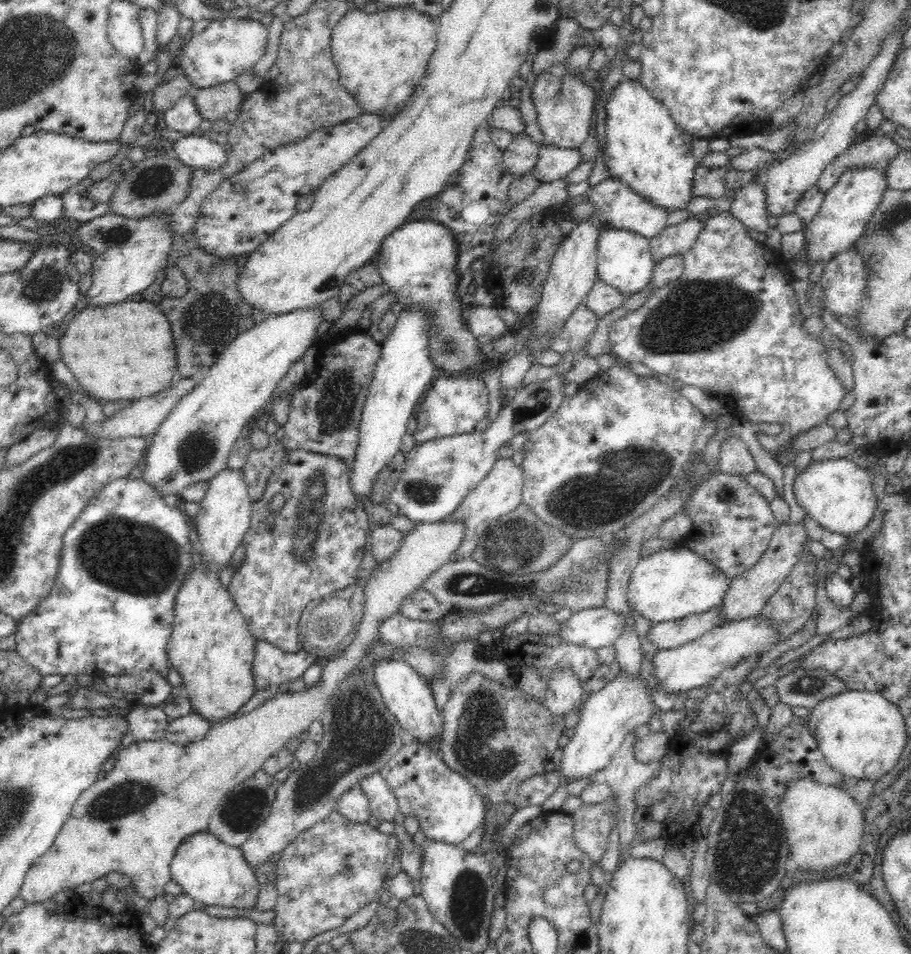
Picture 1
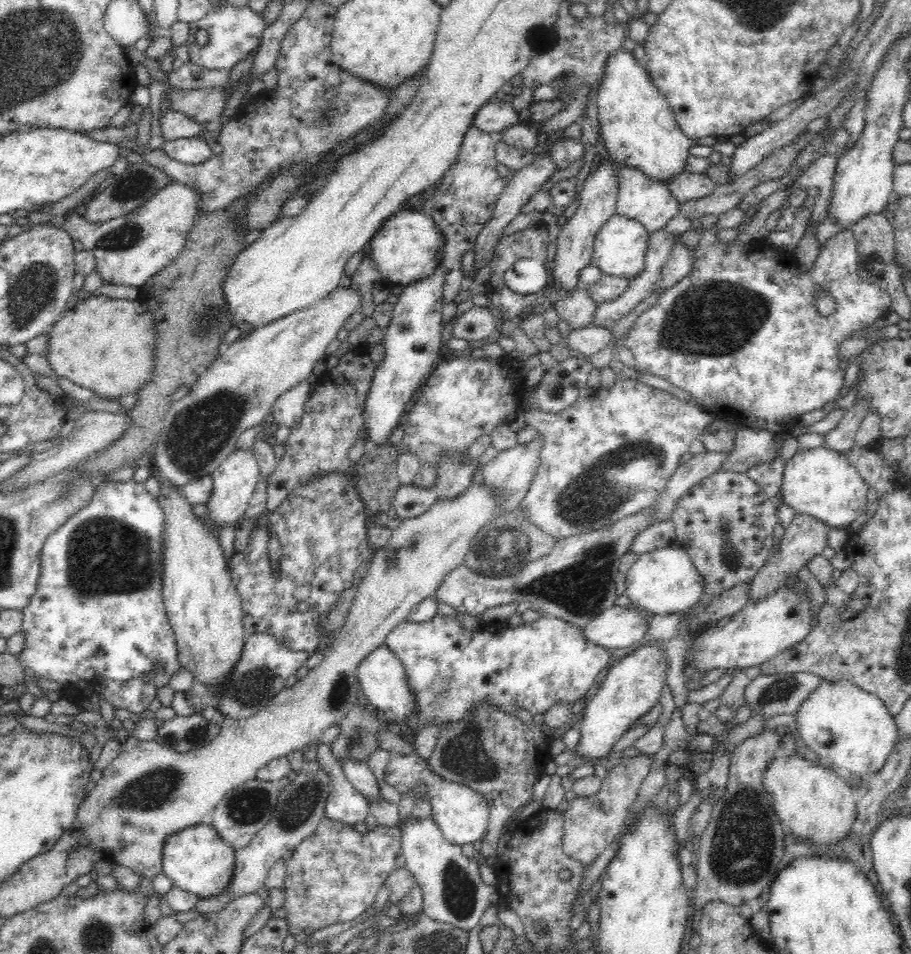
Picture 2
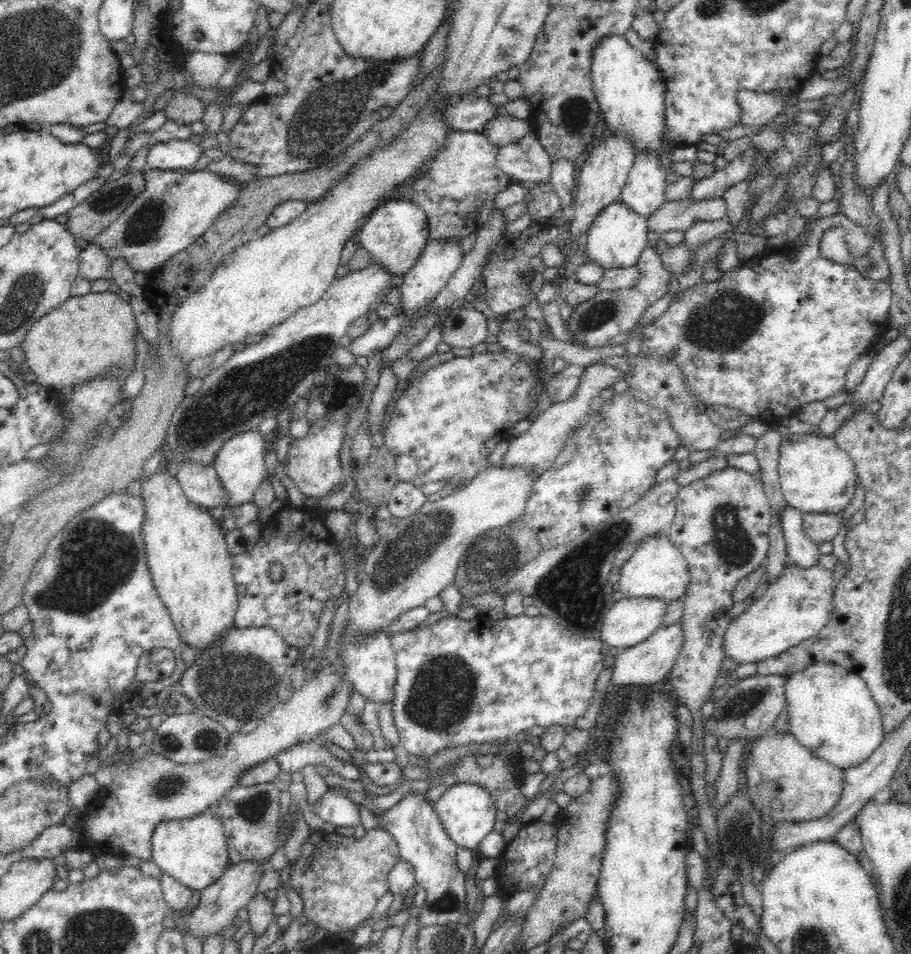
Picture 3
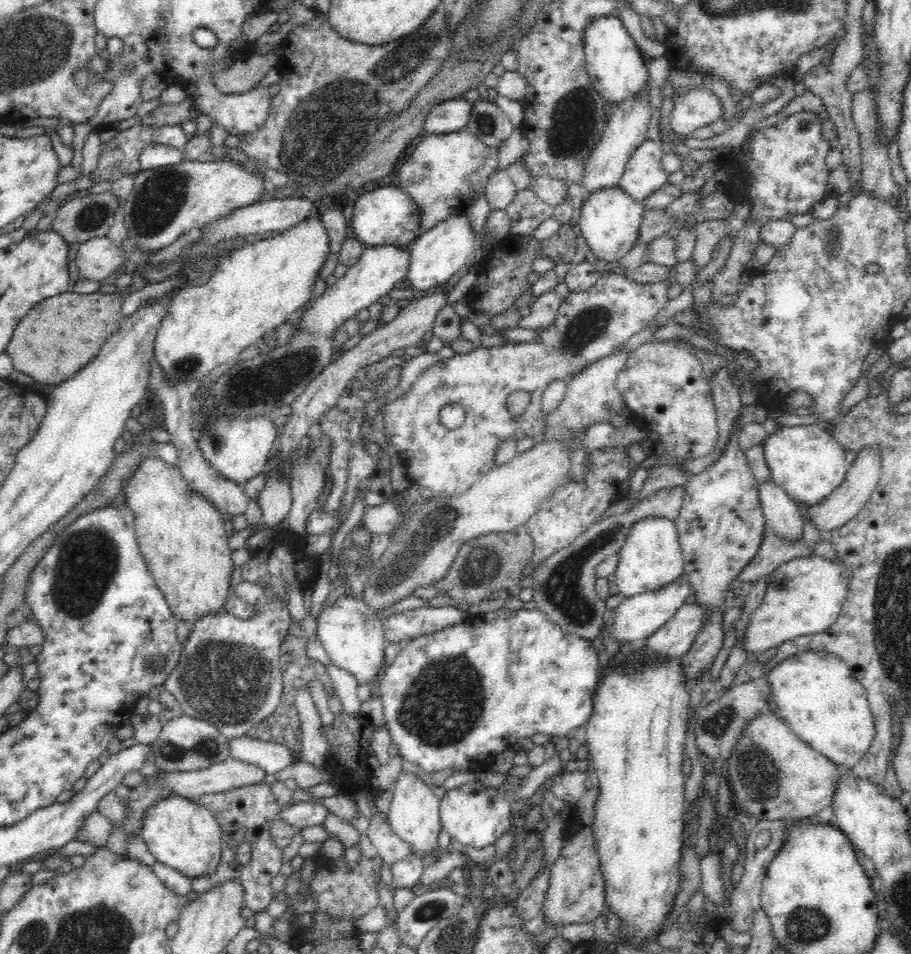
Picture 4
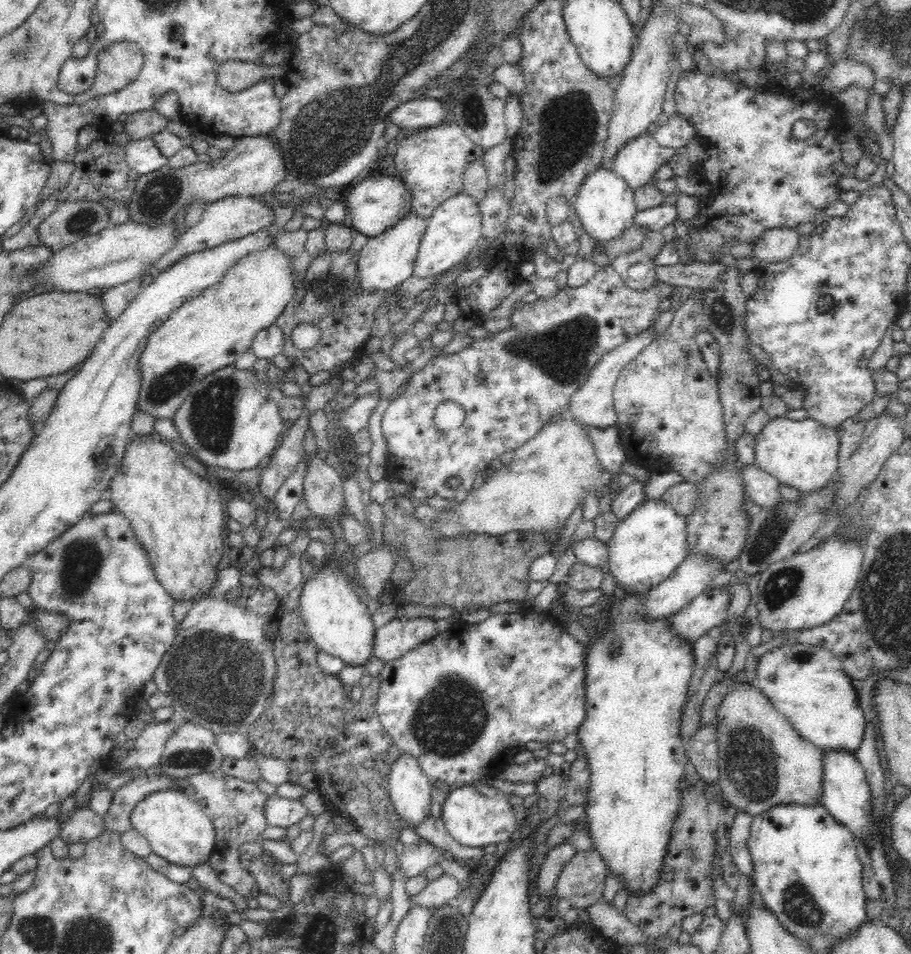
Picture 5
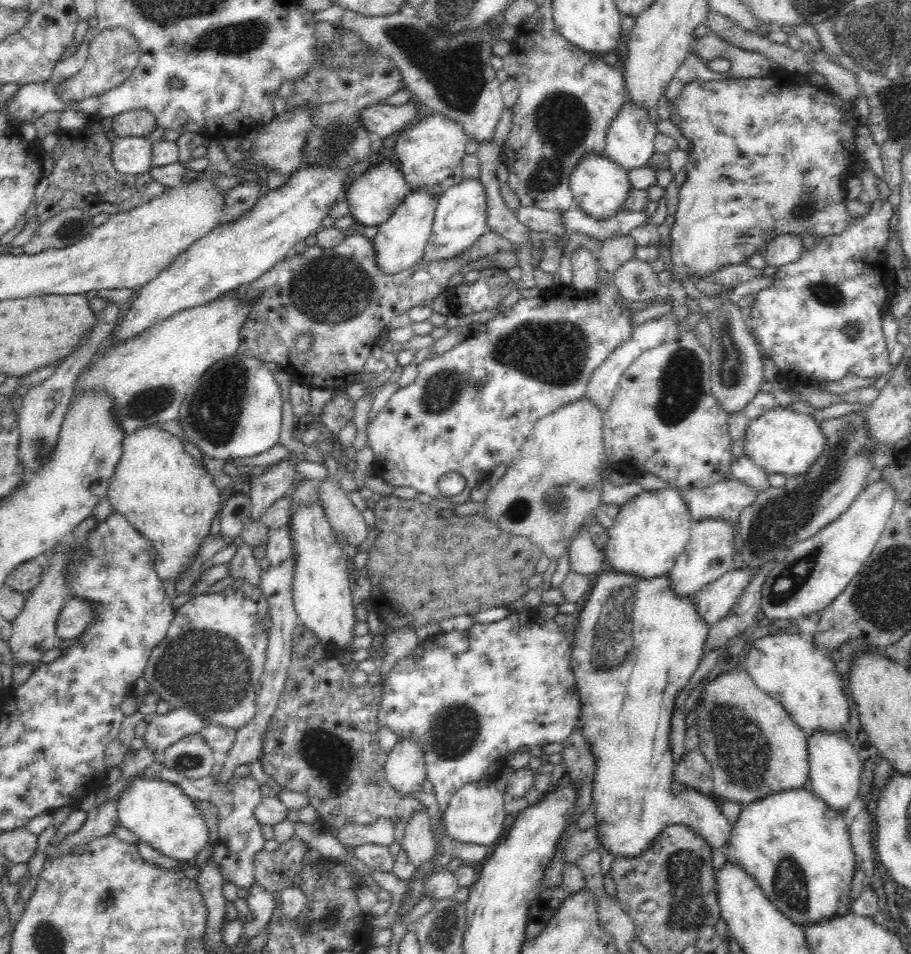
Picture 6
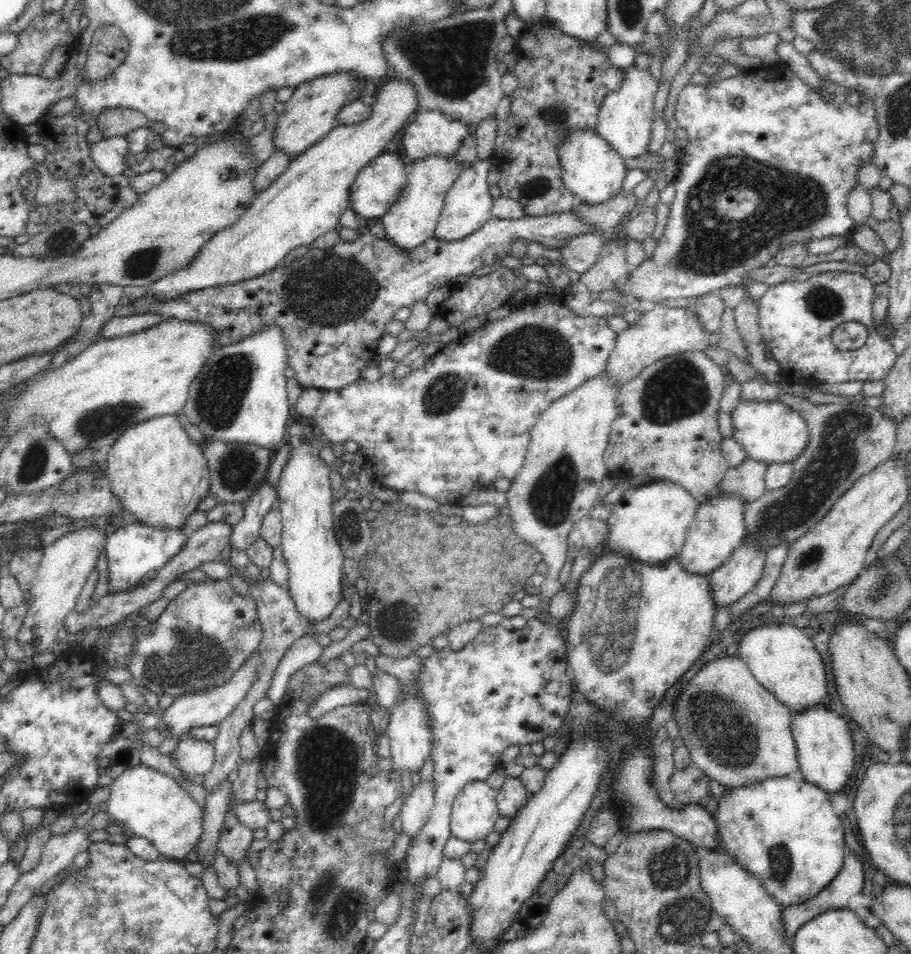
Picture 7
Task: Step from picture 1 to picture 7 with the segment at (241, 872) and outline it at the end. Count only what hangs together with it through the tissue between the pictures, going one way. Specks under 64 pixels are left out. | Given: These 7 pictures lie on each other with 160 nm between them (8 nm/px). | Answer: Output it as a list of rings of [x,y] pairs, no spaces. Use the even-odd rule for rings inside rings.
[[[140,763],[114,778],[108,789],[110,795],[103,809],[114,823],[133,835],[143,836],[168,858],[193,857],[203,833],[203,808],[173,776]]]

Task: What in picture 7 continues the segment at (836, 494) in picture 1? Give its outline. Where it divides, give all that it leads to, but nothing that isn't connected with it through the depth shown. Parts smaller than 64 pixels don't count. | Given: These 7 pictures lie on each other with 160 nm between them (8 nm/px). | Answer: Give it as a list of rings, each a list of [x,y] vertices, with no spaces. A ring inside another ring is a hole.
[[[740,400],[730,412],[732,434],[738,444],[754,460],[772,462],[794,462],[808,444],[808,425],[798,411],[794,411],[780,400]]]

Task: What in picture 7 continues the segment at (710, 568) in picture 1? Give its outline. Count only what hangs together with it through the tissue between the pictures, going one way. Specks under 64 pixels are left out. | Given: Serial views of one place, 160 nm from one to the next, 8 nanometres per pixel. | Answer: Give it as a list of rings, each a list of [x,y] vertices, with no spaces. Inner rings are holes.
[[[654,479],[642,486],[626,489],[607,517],[610,551],[648,564],[661,564],[682,550],[688,527],[698,503],[676,482]]]

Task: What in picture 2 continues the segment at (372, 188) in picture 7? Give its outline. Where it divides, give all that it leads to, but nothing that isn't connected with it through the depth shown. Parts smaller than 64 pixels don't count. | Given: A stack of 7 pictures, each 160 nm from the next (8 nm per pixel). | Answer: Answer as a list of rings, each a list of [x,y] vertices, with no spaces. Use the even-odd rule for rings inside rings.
[[[404,206],[380,222],[378,230],[370,238],[368,258],[374,262],[384,280],[406,286],[432,274],[432,270],[442,263],[444,244],[444,235],[430,215],[423,210],[410,210]]]

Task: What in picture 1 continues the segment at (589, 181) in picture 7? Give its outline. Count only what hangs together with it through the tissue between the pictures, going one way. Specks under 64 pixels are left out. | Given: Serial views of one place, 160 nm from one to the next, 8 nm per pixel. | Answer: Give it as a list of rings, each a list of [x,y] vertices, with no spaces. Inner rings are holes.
[[[604,227],[602,229],[597,247],[597,273],[604,282],[610,283],[630,297],[648,286],[654,266],[649,238],[623,228]]]

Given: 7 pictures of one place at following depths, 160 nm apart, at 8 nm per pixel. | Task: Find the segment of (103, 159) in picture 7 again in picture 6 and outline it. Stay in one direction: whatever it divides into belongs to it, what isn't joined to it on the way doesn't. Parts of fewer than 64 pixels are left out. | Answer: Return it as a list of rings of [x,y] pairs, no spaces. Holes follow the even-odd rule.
[[[116,137],[111,162],[117,174],[140,175],[151,169],[151,144],[143,137]]]

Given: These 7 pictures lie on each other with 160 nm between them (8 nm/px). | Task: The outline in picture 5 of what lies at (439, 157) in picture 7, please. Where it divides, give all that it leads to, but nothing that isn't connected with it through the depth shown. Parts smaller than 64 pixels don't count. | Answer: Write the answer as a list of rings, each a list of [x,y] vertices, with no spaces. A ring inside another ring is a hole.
[[[411,209],[384,232],[369,237],[368,243],[358,253],[357,278],[361,287],[368,292],[388,291],[410,278],[426,227],[426,218]]]

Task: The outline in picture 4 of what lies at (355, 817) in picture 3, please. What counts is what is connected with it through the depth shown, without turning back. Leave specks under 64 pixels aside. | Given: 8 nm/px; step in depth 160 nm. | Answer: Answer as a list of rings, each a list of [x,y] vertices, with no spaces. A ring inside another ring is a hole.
[[[298,799],[280,806],[276,819],[282,819],[298,830],[306,828],[306,826],[321,825],[326,814],[328,814],[328,809],[322,804],[318,804],[316,800]]]

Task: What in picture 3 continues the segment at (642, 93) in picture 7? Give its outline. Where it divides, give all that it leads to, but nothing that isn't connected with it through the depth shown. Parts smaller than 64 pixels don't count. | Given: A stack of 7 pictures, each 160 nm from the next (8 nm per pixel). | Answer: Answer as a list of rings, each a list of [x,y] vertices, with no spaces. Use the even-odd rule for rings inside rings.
[[[636,151],[635,162],[621,191],[621,201],[645,218],[666,202],[668,170],[654,151]]]

